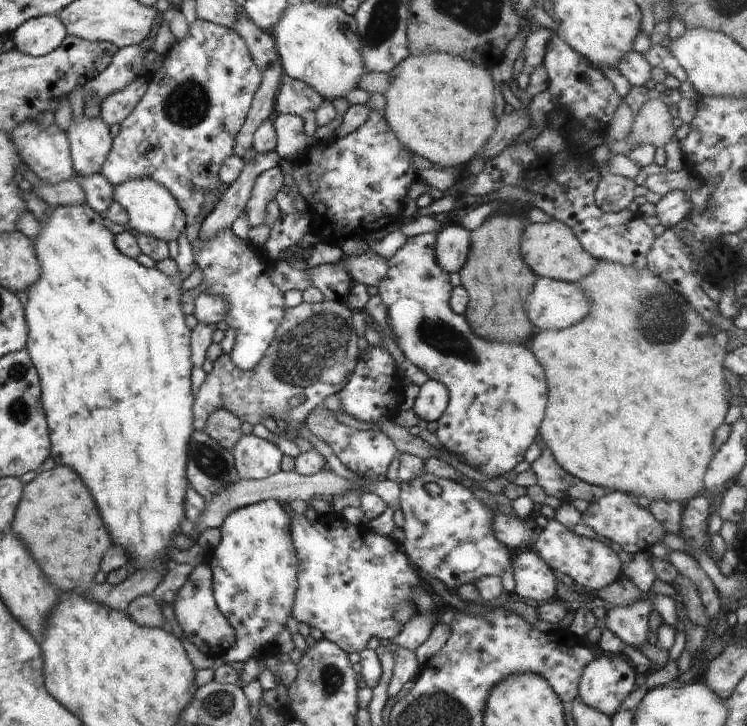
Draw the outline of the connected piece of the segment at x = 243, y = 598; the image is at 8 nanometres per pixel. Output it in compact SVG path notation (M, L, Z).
M268 499L248 505L226 515L221 527L221 541L213 551L213 558L209 567L213 574L213 595L222 616L230 623L235 632L235 641L230 650L225 654L225 665L215 671L214 681L217 683L230 683L244 688L238 683L238 673L230 665L231 662L250 660L254 652L272 651L276 637L280 630L286 627L286 622L291 616L291 610L297 593L299 560L291 535L292 512L282 502Z

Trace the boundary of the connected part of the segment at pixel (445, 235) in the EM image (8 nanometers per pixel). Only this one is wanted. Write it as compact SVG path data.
M448 225L438 231L435 253L438 264L448 274L459 272L471 249L471 231L462 225Z

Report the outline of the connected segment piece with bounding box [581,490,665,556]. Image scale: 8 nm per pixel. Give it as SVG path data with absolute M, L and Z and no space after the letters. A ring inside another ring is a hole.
M609 490L595 502L591 502L589 508L581 515L583 524L596 531L596 534L620 544L622 556L633 556L636 552L649 551L658 543L665 533L662 523L652 516L648 508L641 508L636 499L620 491Z

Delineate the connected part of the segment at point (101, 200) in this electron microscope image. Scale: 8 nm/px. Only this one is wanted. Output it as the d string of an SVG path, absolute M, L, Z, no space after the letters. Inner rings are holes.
M101 172L89 177L76 174L73 180L82 188L86 204L89 204L90 208L97 211L99 215L102 216L108 210L110 203L114 202L114 186L104 178Z

